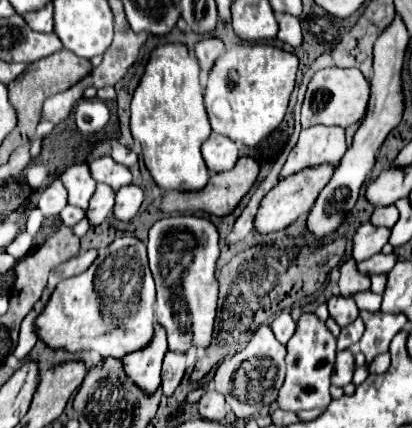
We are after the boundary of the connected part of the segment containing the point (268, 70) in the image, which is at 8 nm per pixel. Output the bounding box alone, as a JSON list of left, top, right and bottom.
[204,44,298,146]

